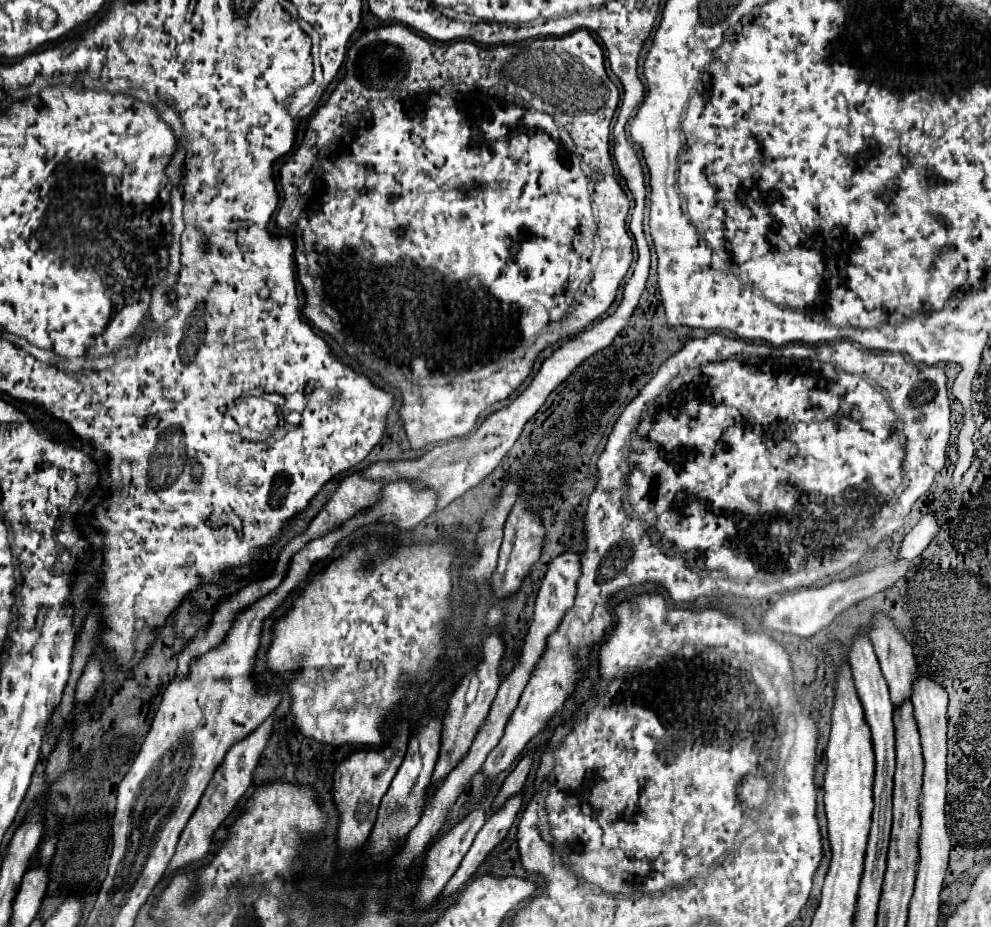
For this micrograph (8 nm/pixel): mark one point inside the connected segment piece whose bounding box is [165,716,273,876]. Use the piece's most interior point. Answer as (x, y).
(232, 779)

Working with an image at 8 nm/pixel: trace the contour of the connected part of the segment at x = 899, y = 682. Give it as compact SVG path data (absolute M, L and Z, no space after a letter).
M875 616L875 630L871 630L869 636L887 680L891 702L895 708L899 708L905 700L911 698L911 690L917 678L913 650L885 616Z

